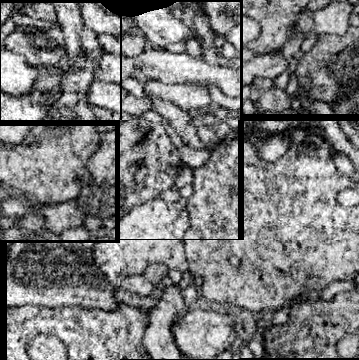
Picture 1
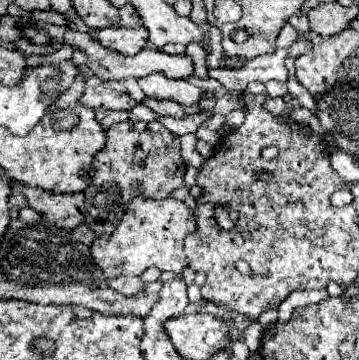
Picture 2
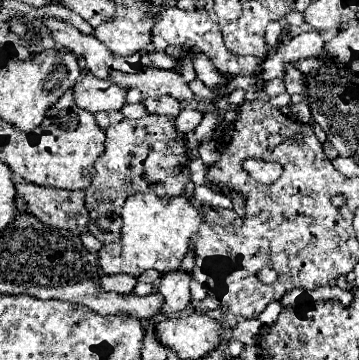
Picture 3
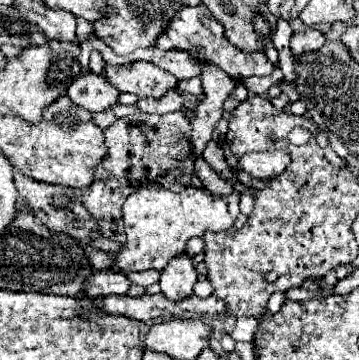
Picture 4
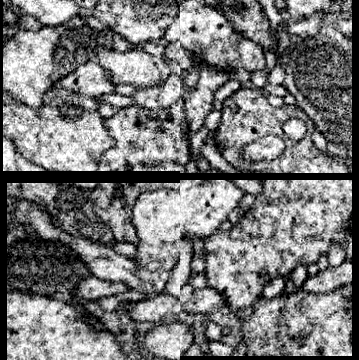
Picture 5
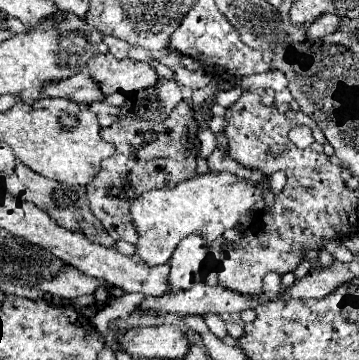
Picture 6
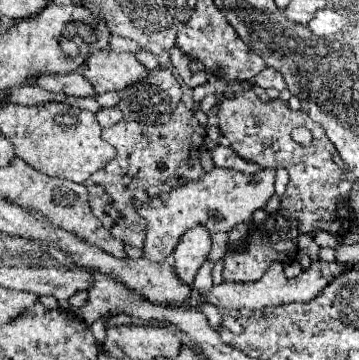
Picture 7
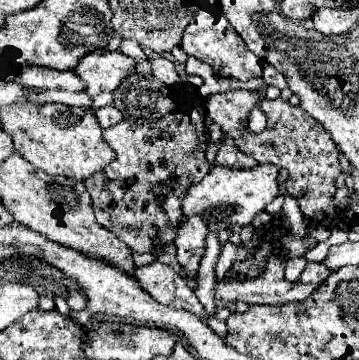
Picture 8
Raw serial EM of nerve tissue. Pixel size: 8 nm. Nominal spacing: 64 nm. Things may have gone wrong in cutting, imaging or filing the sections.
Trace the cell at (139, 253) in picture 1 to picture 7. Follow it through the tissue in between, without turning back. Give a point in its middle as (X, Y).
(223, 198)

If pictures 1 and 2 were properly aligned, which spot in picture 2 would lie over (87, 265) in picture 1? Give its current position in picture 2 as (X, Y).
(80, 262)

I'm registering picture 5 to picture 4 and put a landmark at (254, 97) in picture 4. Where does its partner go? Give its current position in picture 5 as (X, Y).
(247, 90)

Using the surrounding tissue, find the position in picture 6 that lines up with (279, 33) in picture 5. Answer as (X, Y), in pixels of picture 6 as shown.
(286, 40)

